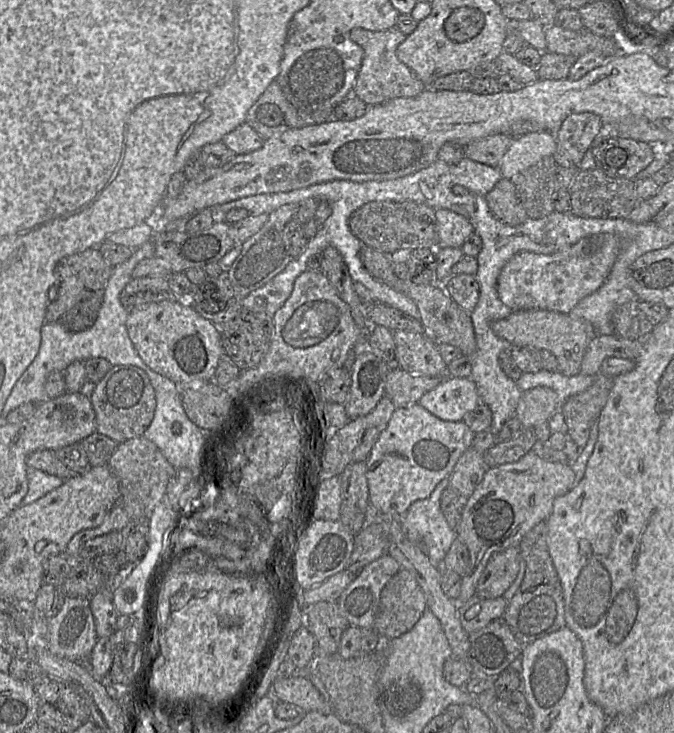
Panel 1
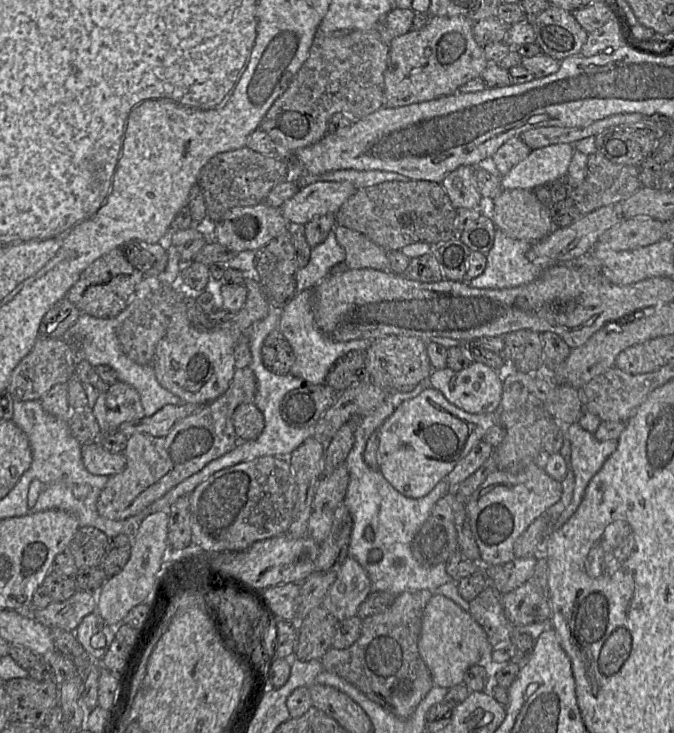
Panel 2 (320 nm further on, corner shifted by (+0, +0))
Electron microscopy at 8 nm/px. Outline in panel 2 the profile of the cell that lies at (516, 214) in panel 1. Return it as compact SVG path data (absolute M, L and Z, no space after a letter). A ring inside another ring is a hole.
M507 189L503 190L492 202L490 217L496 228L508 237L528 242L537 242L547 237L553 230L551 211L544 206L532 190Z

